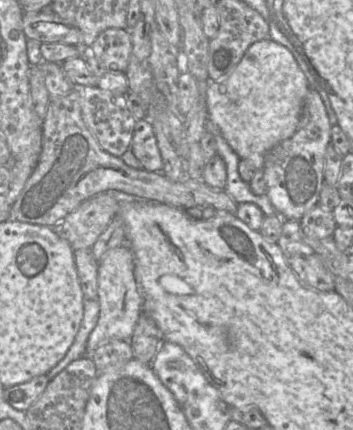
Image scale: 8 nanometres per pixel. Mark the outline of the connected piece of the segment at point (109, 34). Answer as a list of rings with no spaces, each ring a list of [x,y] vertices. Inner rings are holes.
[[[109,28],[99,34],[90,46],[96,59],[112,70],[125,72],[132,53],[128,30]]]

